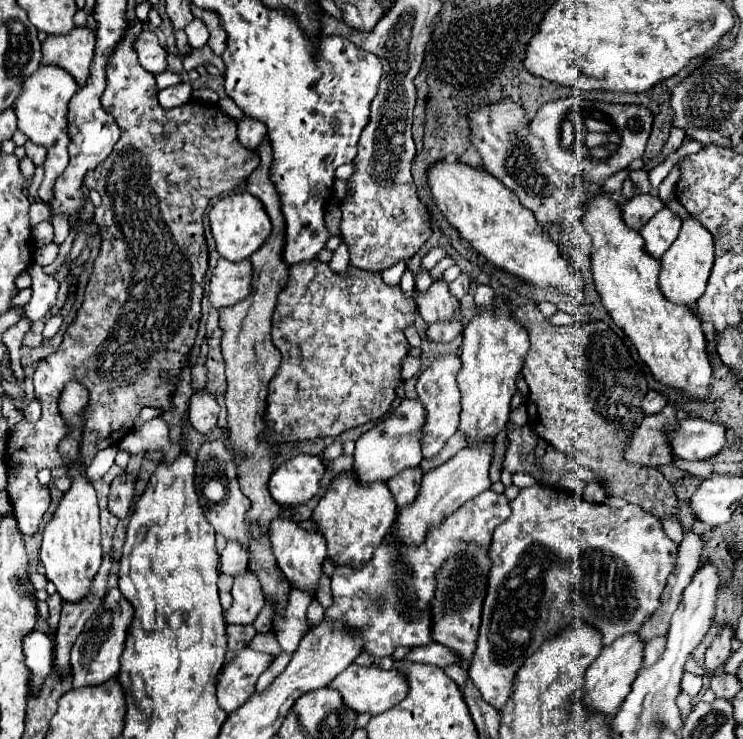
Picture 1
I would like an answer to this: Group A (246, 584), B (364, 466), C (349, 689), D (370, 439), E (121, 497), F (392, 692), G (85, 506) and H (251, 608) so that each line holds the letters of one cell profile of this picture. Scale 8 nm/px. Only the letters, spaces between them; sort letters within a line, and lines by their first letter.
A H
B D
C F
E
G

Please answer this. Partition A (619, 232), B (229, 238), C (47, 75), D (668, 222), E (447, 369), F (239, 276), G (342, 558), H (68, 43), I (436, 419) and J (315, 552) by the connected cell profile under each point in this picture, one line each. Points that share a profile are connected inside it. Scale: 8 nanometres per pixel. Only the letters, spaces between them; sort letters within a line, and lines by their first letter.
A
B
C
D
E I
F
G
H
J

